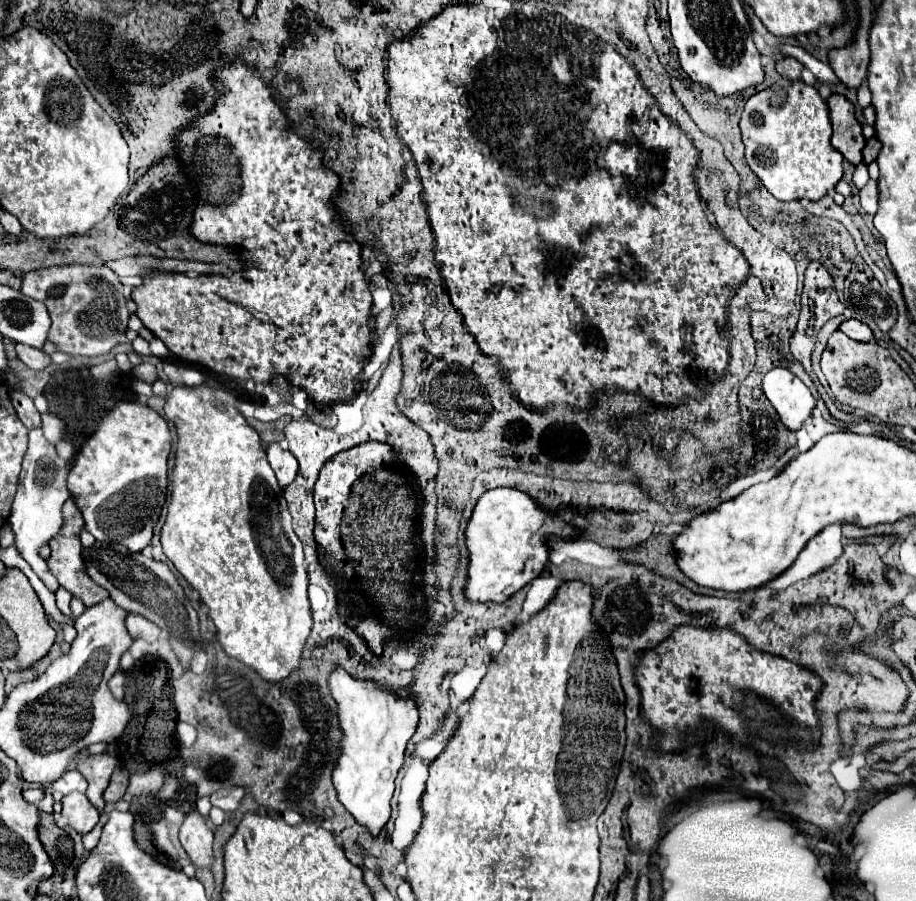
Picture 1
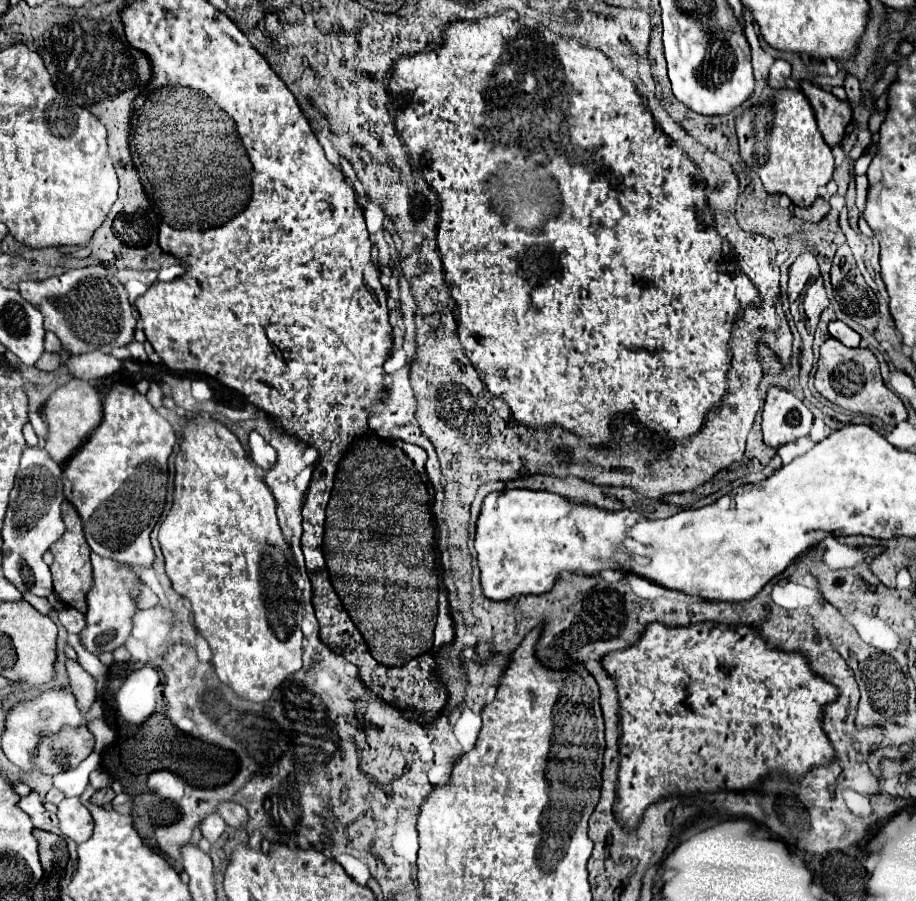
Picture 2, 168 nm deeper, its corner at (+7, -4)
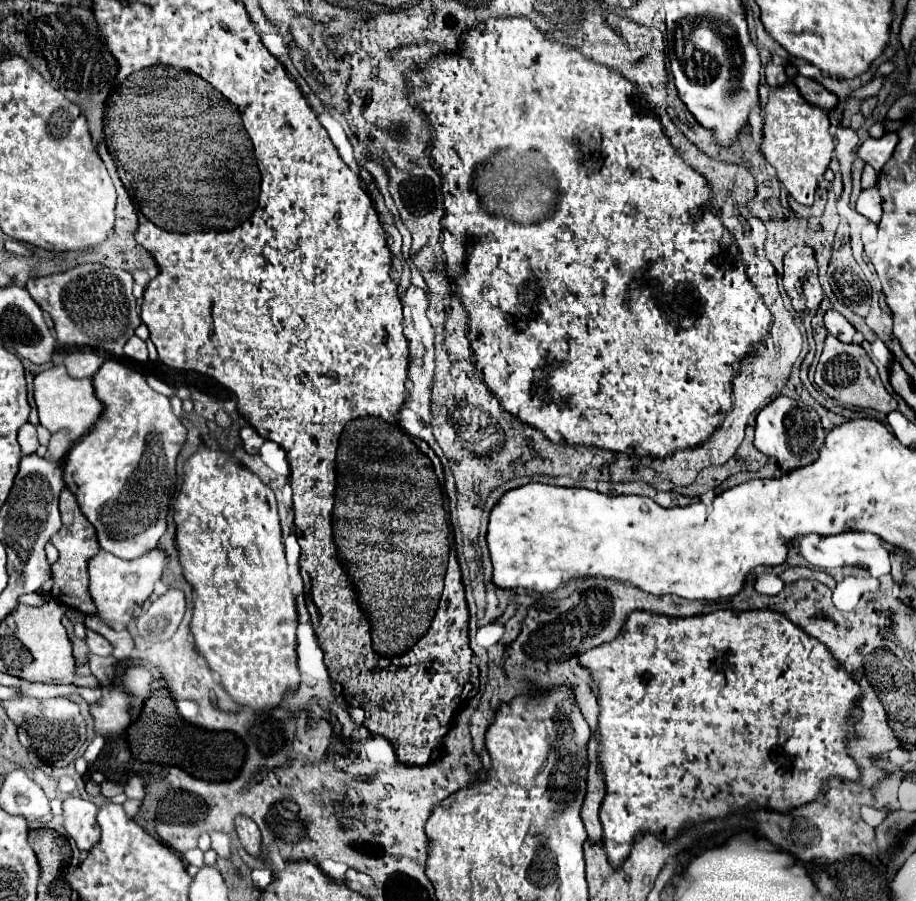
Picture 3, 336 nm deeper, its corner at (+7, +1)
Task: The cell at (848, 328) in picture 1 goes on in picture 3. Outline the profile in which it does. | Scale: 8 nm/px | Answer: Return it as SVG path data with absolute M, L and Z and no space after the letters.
M834 309L826 311L826 315L824 315L824 325L826 325L826 329L828 329L830 335L838 337L838 339L844 341L844 343L852 343L852 337L854 337L856 329L854 329L854 327L846 321L846 317L842 317L838 311L834 311Z

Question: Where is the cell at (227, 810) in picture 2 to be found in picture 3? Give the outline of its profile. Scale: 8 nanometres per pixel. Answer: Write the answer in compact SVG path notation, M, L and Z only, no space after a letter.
M238 815L234 819L234 825L236 825L236 833L238 833L244 849L252 855L260 855L260 829L258 829L258 825L246 815Z

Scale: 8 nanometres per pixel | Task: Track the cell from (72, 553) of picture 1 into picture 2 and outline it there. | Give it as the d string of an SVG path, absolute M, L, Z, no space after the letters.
M64 500L62 504L62 518L66 524L66 532L62 534L62 538L58 542L54 542L50 546L50 552L54 554L54 564L50 566L52 578L54 578L54 592L56 596L68 604L74 606L80 612L86 612L86 594L88 588L92 586L92 568L90 568L90 550L84 538L84 530L82 530L82 520L76 512L76 508Z

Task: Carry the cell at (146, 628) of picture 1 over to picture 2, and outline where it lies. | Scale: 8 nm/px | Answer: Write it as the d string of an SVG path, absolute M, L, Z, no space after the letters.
M158 604L150 610L140 610L134 616L132 636L146 642L150 648L158 648L166 642L172 630L172 622L174 622L172 612L164 604Z

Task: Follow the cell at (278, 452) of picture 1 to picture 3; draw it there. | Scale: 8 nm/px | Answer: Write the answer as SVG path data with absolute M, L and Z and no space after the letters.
M246 425L242 431L240 431L240 437L242 437L242 443L244 443L244 449L250 453L250 455L256 455L260 451L260 447L264 445L264 439L256 433L254 427Z

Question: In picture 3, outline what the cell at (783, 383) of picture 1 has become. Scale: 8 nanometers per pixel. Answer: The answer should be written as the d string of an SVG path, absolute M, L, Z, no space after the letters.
M778 395L756 417L754 445L764 455L774 457L778 461L778 465L784 471L788 471L790 467L804 467L804 465L812 463L812 459L816 459L818 449L824 443L824 435L826 433L822 433L820 417L810 405L806 405L798 399L786 397L786 395Z

